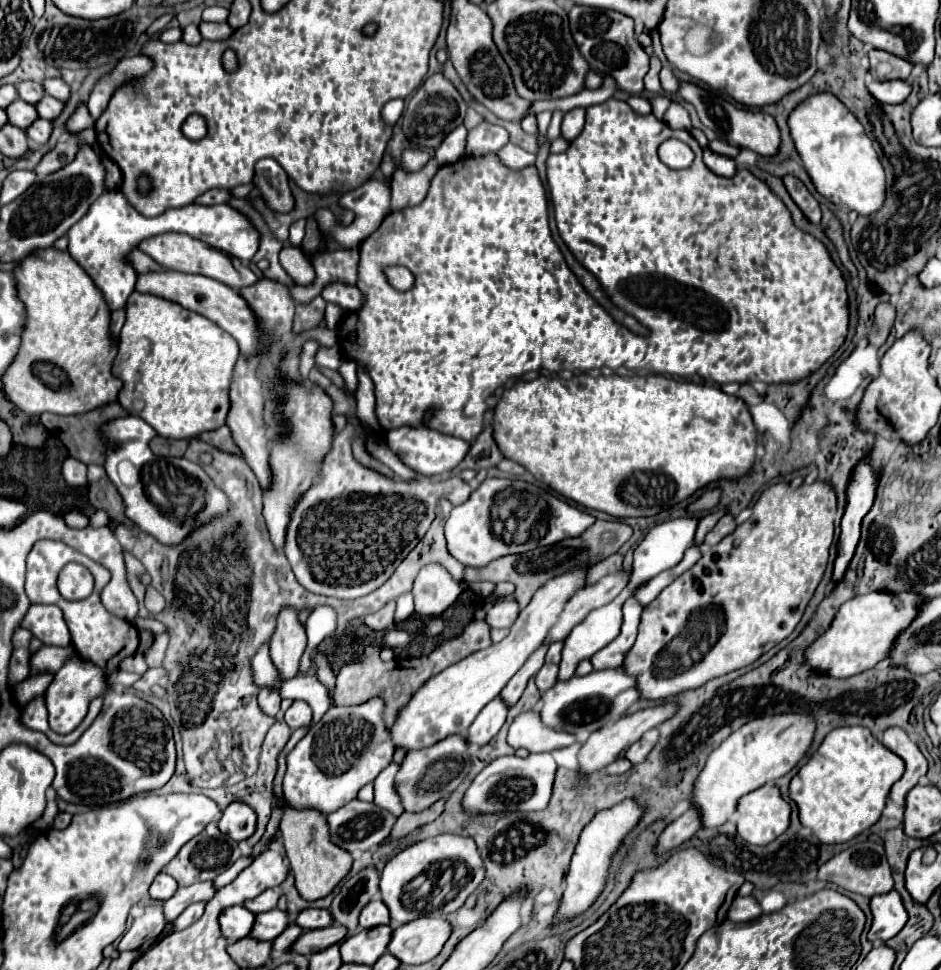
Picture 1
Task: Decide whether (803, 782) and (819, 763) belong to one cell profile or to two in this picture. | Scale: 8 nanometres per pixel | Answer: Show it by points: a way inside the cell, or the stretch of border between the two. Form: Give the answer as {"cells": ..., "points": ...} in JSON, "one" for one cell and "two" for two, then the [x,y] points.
{"cells":"one","points":[[811,774]]}

